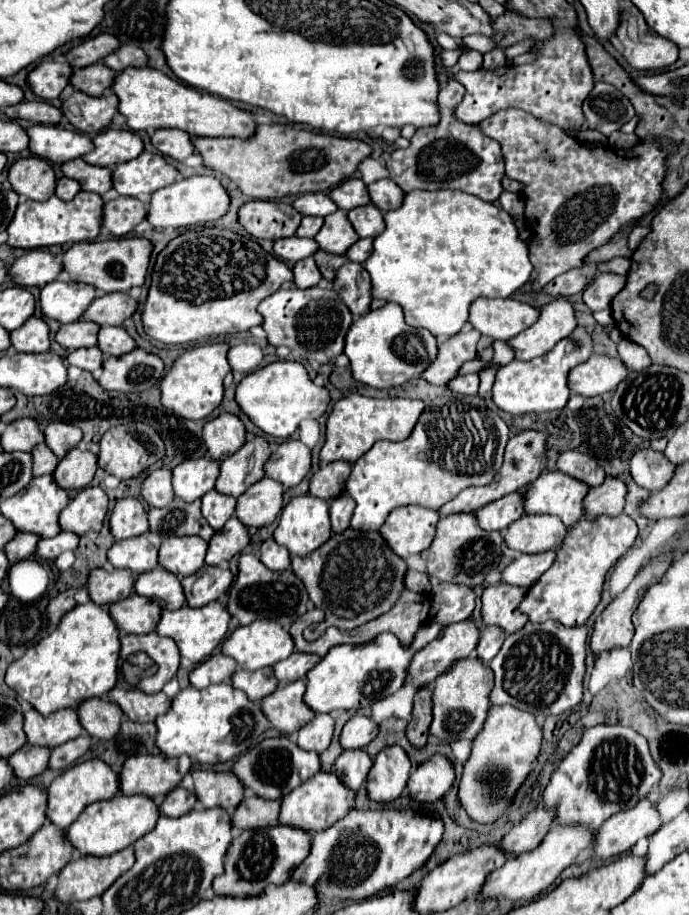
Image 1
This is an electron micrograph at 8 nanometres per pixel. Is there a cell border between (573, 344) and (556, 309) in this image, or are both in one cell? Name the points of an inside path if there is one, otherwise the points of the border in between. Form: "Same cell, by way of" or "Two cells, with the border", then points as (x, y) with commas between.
Two cells, with the border (515, 358), (520, 361), (529, 361), (534, 359), (534, 357), (545, 355), (554, 348), (554, 345), (560, 339), (570, 335), (578, 326)

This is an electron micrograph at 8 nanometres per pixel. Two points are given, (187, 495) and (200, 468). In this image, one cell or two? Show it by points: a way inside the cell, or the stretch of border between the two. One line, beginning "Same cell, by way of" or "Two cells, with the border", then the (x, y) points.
Same cell, by way of (189, 489)

